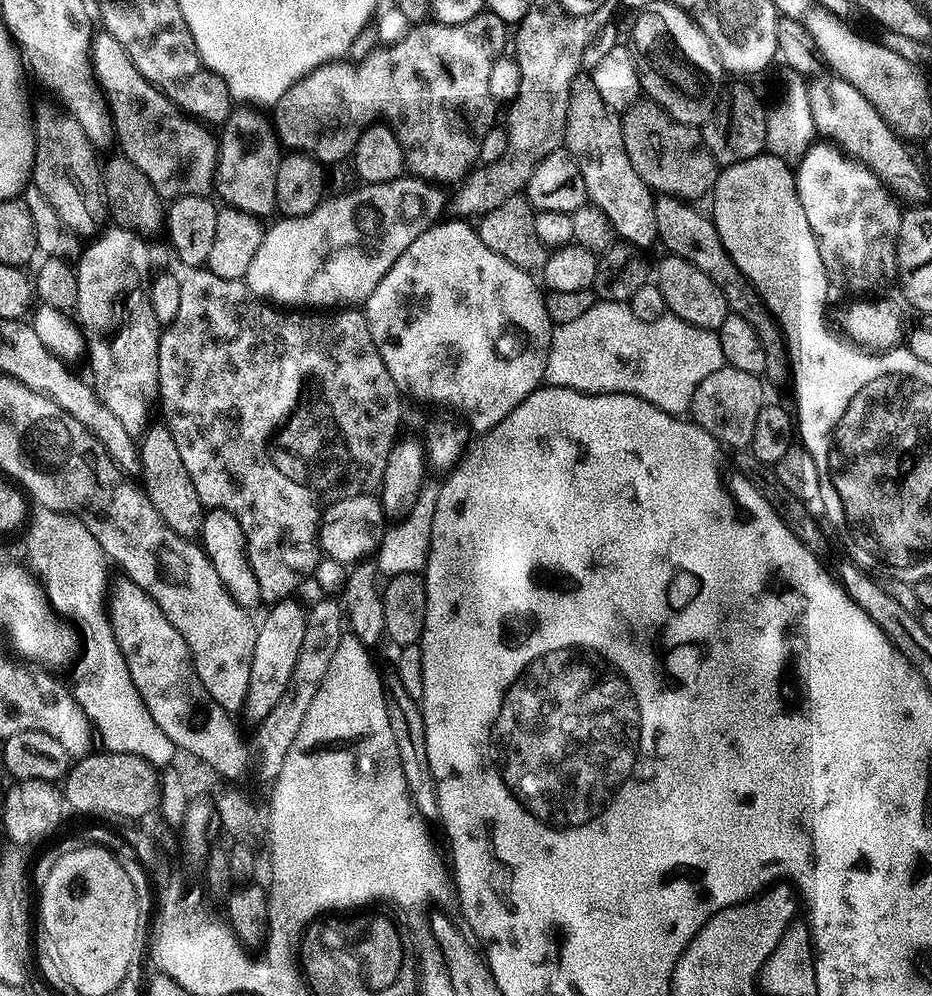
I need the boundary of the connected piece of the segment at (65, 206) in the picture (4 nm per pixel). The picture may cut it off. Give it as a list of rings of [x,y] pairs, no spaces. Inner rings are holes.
[[[59,103],[40,104],[31,109],[34,160],[31,183],[58,210],[62,222],[81,238],[90,238],[105,227],[109,219],[108,206],[100,186],[101,167],[96,164],[97,149],[86,138],[86,130],[75,118],[65,112]]]

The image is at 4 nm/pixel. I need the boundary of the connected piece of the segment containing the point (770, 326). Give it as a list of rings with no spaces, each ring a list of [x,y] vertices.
[[[657,195],[652,201],[652,209],[659,243],[661,245],[664,243],[671,255],[686,258],[686,262],[698,266],[698,270],[702,270],[702,274],[706,274],[706,278],[710,278],[710,282],[714,282],[714,286],[722,290],[729,313],[738,318],[746,318],[746,322],[752,324],[752,331],[760,339],[760,345],[764,347],[766,354],[766,376],[776,380],[786,372],[786,345],[782,334],[776,322],[768,315],[768,308],[765,307],[763,300],[722,246],[722,238],[711,215],[704,213],[703,216],[696,207],[695,203],[680,200],[677,196]]]

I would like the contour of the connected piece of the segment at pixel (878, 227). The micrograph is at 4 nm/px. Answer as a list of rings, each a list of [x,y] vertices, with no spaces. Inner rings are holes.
[[[812,142],[808,148],[799,157],[798,163],[795,165],[796,173],[796,189],[798,190],[798,202],[802,202],[802,211],[806,214],[806,219],[810,221],[810,230],[814,230],[814,238],[818,242],[818,254],[822,254],[822,266],[826,270],[829,281],[833,285],[836,284],[840,288],[845,288],[848,292],[872,292],[868,294],[880,294],[883,288],[888,288],[891,284],[895,285],[898,280],[900,267],[898,266],[898,234],[900,233],[900,218],[902,215],[902,204],[894,195],[894,192],[888,184],[867,167],[867,165],[856,159],[855,156],[849,155],[843,148],[832,142],[822,142],[826,144],[818,144]]]

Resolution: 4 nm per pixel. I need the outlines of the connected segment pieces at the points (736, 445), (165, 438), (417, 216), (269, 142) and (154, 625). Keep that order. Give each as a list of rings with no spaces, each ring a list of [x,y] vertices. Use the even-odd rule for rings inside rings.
[[[727,366],[714,370],[714,374],[702,378],[702,382],[698,382],[698,390],[694,390],[691,419],[705,428],[721,445],[729,444],[732,450],[747,449],[754,438],[754,422],[758,418],[758,410],[762,410],[766,403],[760,379],[755,372]]]
[[[164,422],[149,423],[144,430],[144,435],[139,437],[138,447],[142,477],[144,476],[142,489],[148,495],[154,510],[158,510],[162,522],[166,522],[170,530],[181,534],[199,533],[206,509],[204,503],[198,498],[198,490],[194,490],[194,481],[182,463],[178,446],[174,443],[174,434],[170,434],[168,425]]]
[[[403,174],[396,180],[381,184],[361,183],[360,188],[342,196],[329,195],[310,214],[302,218],[277,219],[277,224],[265,231],[262,246],[250,261],[243,281],[254,295],[276,306],[307,306],[312,310],[332,310],[337,306],[356,306],[367,301],[368,296],[386,278],[390,266],[402,258],[406,246],[414,242],[427,228],[445,215],[445,189],[441,185]]]
[[[240,106],[228,115],[228,121],[222,125],[218,132],[218,147],[216,149],[216,178],[214,192],[229,208],[237,208],[247,216],[265,218],[276,212],[275,184],[278,182],[278,166],[282,159],[282,150],[278,145],[274,130],[267,115],[252,106]]]
[[[120,578],[117,584],[115,581],[110,596],[112,633],[122,650],[122,656],[130,670],[130,678],[144,700],[146,710],[150,710],[150,718],[158,722],[158,730],[162,730],[162,734],[166,734],[166,738],[170,738],[177,749],[190,751],[209,769],[212,767],[218,775],[225,776],[228,779],[225,781],[240,782],[236,780],[247,774],[248,764],[250,768],[249,741],[244,741],[239,726],[232,721],[235,720],[233,713],[222,710],[222,706],[218,706],[218,702],[210,698],[206,686],[202,686],[192,661],[192,652],[186,646],[186,638],[182,638],[182,634],[178,634],[178,630],[170,626],[170,618],[162,614],[162,606],[158,606],[158,602],[154,602],[154,598],[150,598],[150,594],[146,594],[146,590],[142,590],[142,586],[138,586],[133,580]]]

